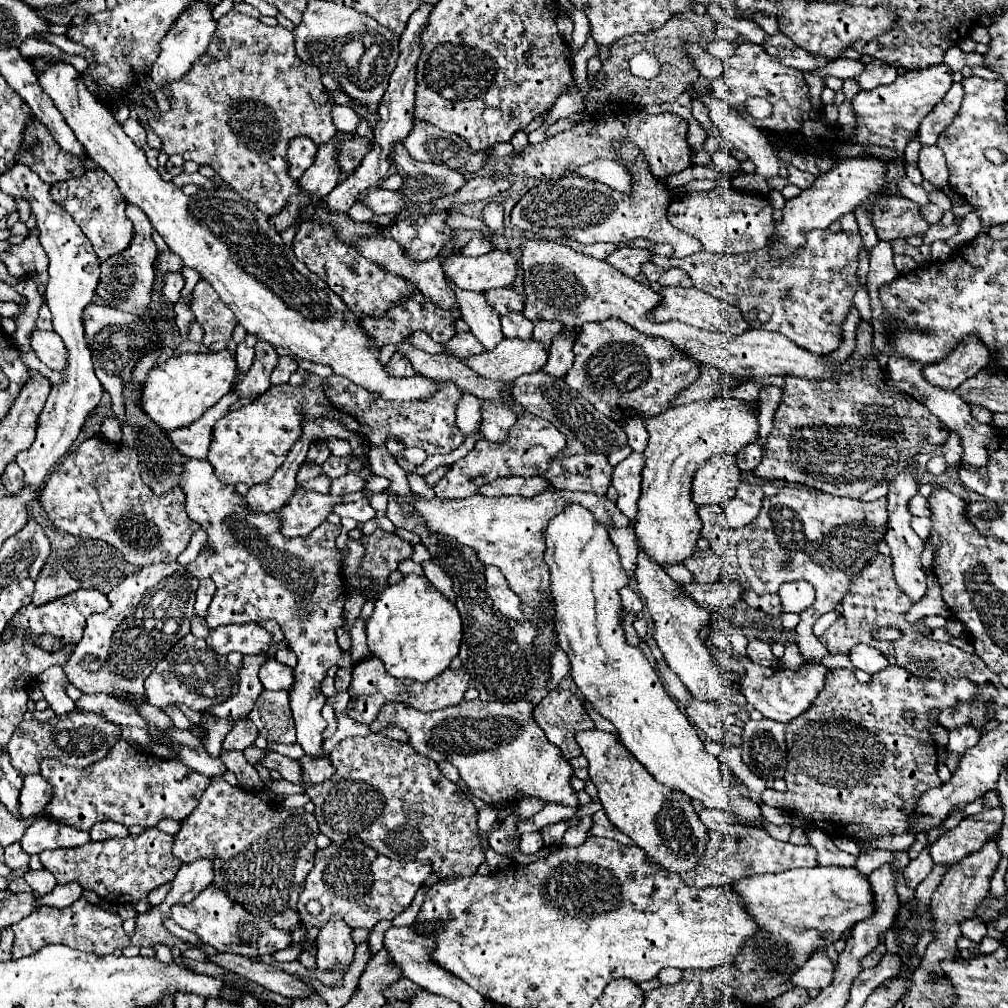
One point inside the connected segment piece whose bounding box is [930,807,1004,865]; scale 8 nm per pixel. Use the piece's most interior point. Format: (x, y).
(973, 832)

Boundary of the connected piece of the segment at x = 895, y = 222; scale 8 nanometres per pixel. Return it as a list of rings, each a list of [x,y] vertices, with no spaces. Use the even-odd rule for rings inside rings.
[[[886,195],[882,199],[874,199],[870,205],[870,215],[876,235],[882,241],[908,239],[914,235],[922,237],[930,227],[928,221],[920,215],[920,205],[902,195]]]

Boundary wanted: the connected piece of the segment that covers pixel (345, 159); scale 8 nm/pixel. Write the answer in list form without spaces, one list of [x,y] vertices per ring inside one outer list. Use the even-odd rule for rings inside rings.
[[[354,135],[350,139],[344,139],[338,143],[338,153],[336,153],[336,161],[338,161],[338,167],[342,173],[354,173],[360,163],[362,163],[362,157],[368,153],[371,149],[371,144],[368,140],[359,135]]]

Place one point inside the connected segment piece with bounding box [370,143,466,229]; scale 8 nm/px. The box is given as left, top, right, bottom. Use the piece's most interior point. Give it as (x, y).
(420, 191)

